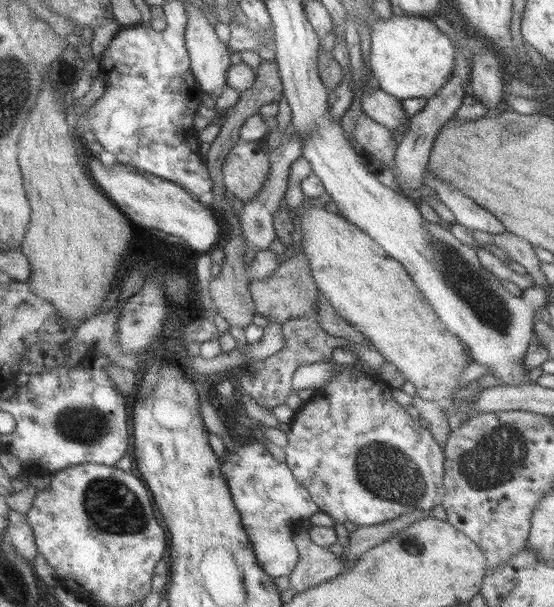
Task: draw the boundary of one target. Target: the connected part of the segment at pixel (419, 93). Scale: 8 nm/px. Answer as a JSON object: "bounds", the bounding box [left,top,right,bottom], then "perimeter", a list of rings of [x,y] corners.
{"bounds":[370,16,456,99],"perimeter":[[[392,16],[372,27],[370,66],[380,88],[398,99],[434,97],[448,83],[456,66],[456,47],[433,19],[420,16]]]}

